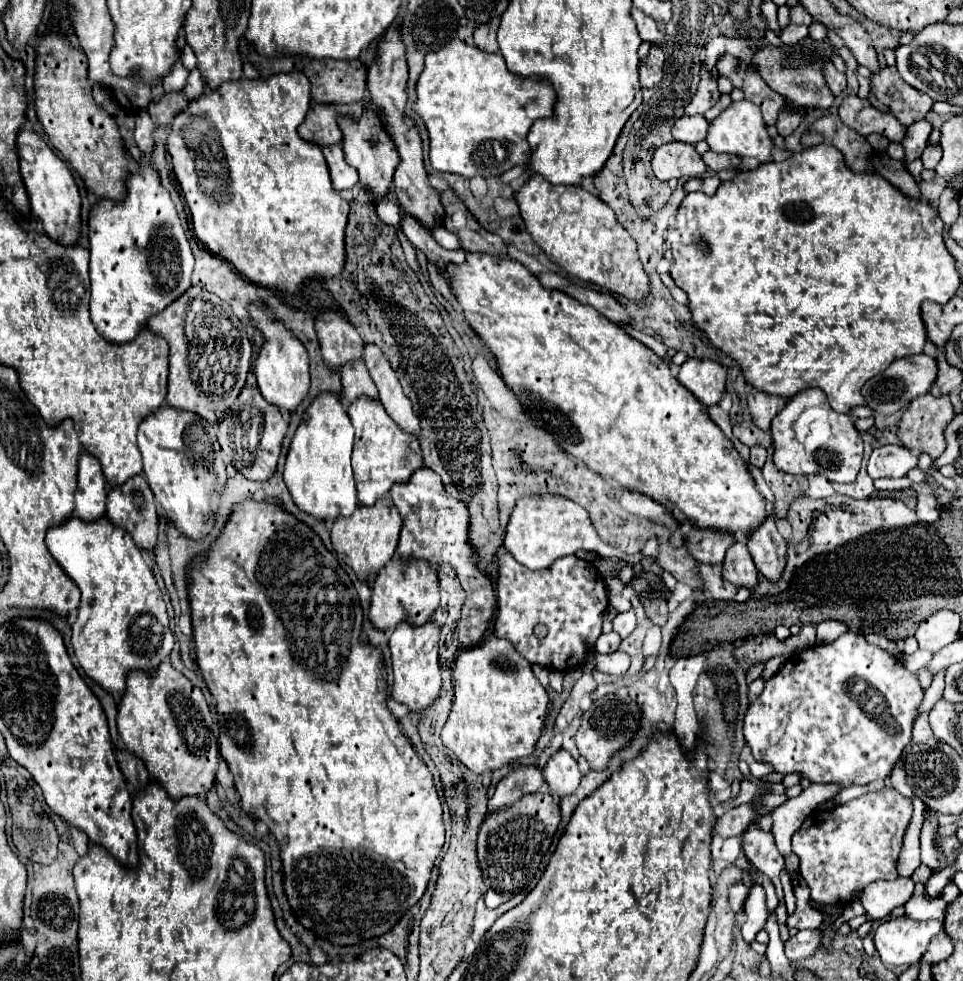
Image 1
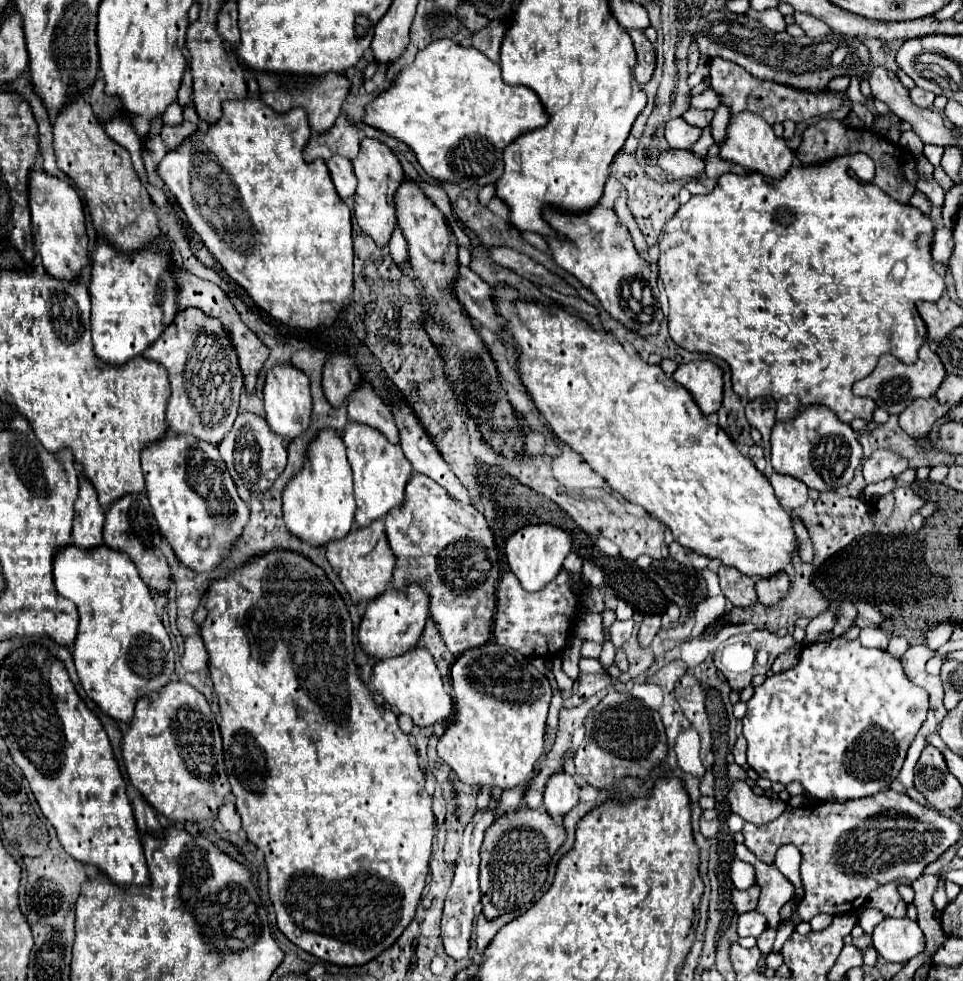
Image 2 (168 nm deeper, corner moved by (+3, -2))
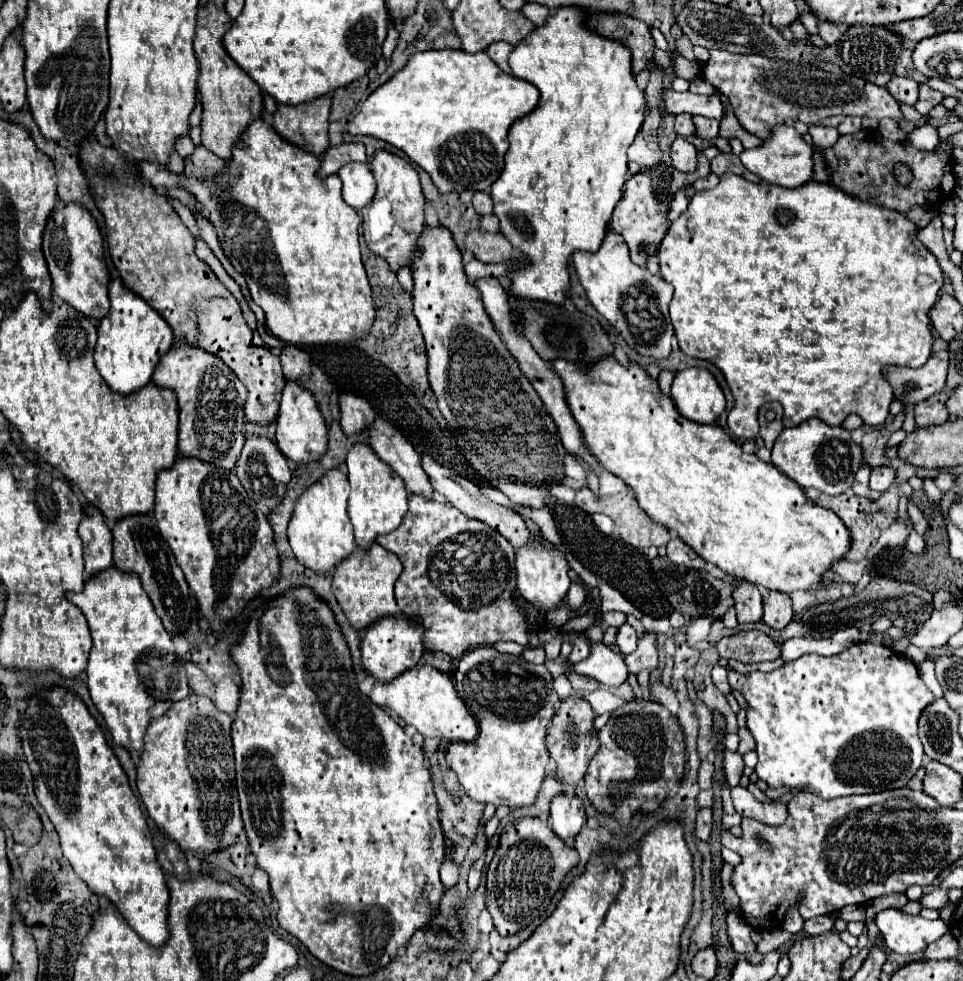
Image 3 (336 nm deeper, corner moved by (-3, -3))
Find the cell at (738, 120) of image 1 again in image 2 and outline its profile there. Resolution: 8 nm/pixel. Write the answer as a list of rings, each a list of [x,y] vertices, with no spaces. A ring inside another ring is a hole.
[[[749,111],[739,113],[737,117],[731,119],[729,131],[727,131],[727,141],[721,145],[719,157],[739,163],[745,169],[749,169],[751,173],[761,173],[771,179],[783,179],[783,175],[793,165],[793,153],[787,147],[785,139],[777,137],[773,133],[773,127],[763,117],[757,117],[755,113],[749,113]]]

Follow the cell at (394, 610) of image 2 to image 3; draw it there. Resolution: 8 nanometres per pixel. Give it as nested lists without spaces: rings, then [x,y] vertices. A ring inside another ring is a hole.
[[[405,614],[399,620],[389,620],[385,616],[373,622],[363,634],[361,660],[363,660],[365,672],[375,680],[381,680],[381,682],[393,680],[395,676],[415,666],[421,654],[423,654],[423,626],[419,626],[419,622],[415,622],[413,618],[405,618]]]

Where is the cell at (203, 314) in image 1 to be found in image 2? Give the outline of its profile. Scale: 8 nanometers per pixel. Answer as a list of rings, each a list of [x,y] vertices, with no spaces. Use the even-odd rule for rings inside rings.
[[[197,309],[175,315],[173,323],[145,353],[145,359],[161,363],[171,381],[171,397],[167,403],[167,423],[177,435],[189,433],[199,441],[219,445],[239,415],[239,397],[243,377],[237,355],[219,321],[211,321]]]

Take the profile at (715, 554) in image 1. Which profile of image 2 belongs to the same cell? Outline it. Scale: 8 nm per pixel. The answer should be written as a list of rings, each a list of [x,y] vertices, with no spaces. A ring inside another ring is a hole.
[[[673,541],[673,543],[669,545],[669,553],[671,553],[671,557],[673,557],[677,563],[687,565],[687,567],[693,567],[693,569],[697,569],[697,571],[705,569],[707,563],[709,563],[707,557],[701,557],[699,553],[693,553],[693,551],[681,547],[677,541]]]

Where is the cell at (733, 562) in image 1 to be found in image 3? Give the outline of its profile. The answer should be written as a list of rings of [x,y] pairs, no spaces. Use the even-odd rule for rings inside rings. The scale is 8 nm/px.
[[[737,580],[735,590],[733,590],[733,600],[735,600],[735,610],[737,610],[737,620],[739,624],[747,622],[757,622],[761,620],[761,594],[757,586],[751,586],[751,582]]]

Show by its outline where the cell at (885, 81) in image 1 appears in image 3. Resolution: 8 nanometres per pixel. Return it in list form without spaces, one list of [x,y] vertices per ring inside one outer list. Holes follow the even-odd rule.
[[[921,84],[921,88],[919,88],[919,102],[915,104],[915,108],[917,108],[923,116],[927,116],[937,104],[941,104],[941,100],[943,100],[943,94],[941,94],[941,92],[937,92],[937,90]]]

